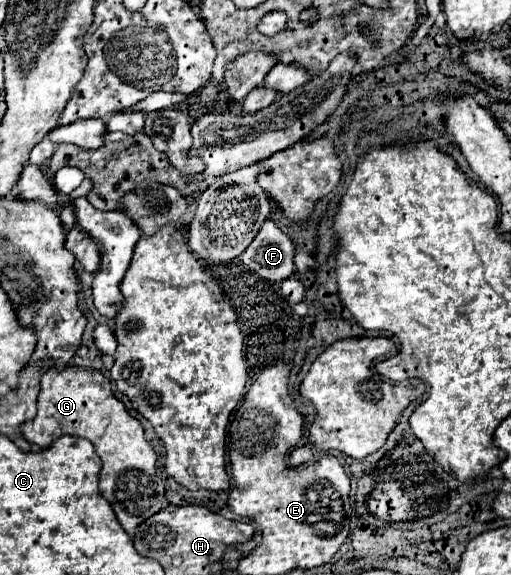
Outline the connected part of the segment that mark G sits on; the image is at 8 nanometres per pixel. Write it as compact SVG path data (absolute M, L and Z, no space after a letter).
M54 366L42 374L42 388L38 396L38 414L22 424L24 438L38 446L50 448L62 435L88 438L102 458L100 492L112 504L122 528L136 534L136 528L164 508L164 488L156 472L156 452L144 440L142 424L132 418L124 404L112 394L110 380L104 374L68 366L56 370Z

